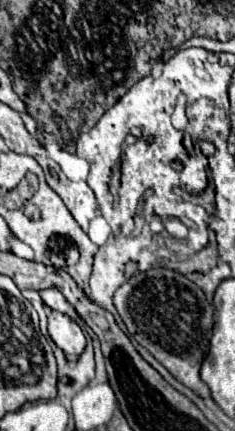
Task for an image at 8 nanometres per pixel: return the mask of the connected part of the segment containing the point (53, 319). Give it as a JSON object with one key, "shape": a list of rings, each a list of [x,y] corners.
{"shape":[[[52,310],[48,314],[48,334],[54,340],[54,344],[64,350],[66,356],[78,356],[86,346],[86,336],[82,328],[62,312]]]}

